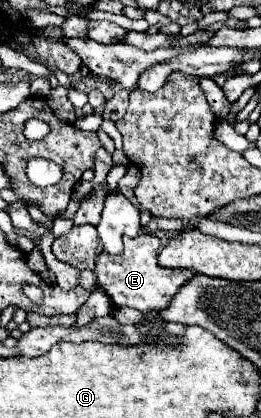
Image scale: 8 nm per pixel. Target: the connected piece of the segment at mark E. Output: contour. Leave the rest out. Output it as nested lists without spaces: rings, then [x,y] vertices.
[[[141,234],[137,238],[125,240],[125,248],[119,256],[111,256],[101,252],[95,260],[95,276],[97,284],[111,296],[115,306],[129,306],[141,312],[159,310],[169,306],[173,294],[193,276],[191,270],[185,268],[163,268],[157,264],[157,246],[161,246],[159,238],[153,234]]]

